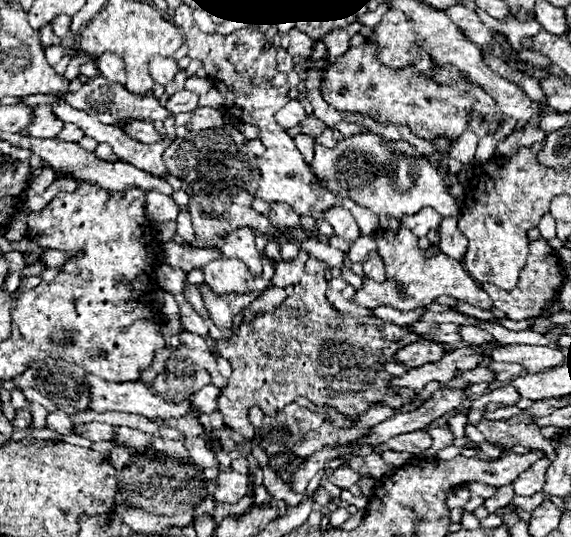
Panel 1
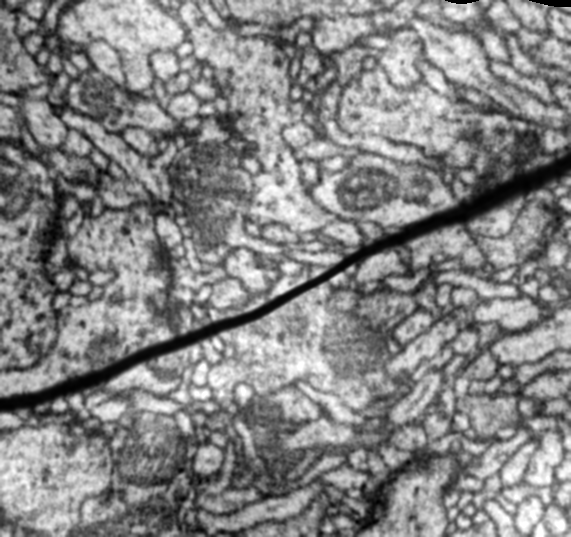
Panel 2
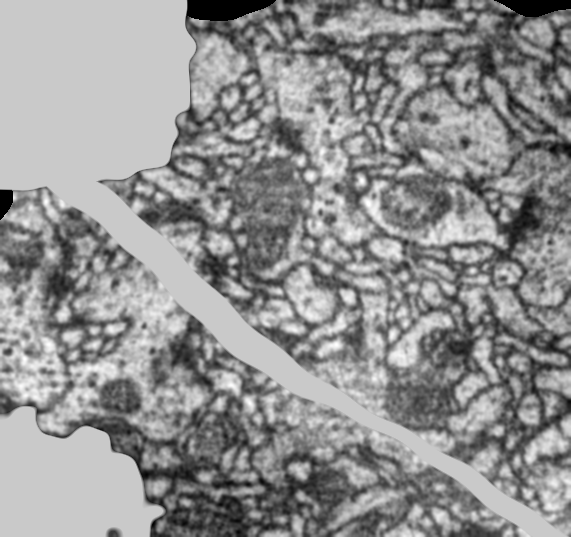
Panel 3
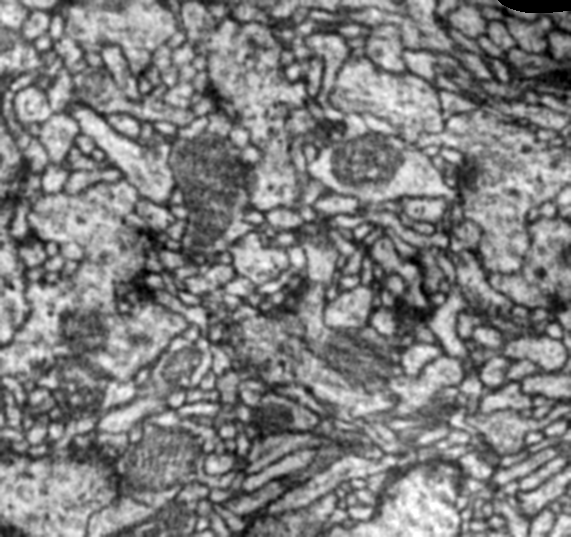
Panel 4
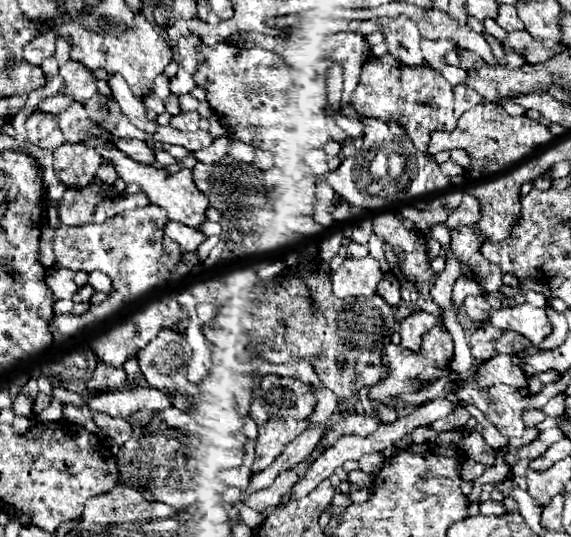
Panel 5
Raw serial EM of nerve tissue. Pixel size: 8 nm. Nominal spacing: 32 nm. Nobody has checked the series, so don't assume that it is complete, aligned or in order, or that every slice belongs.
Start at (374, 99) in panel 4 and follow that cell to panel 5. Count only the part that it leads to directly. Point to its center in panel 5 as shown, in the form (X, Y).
(419, 101)

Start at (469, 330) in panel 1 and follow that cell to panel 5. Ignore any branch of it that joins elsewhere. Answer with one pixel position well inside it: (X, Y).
(478, 308)

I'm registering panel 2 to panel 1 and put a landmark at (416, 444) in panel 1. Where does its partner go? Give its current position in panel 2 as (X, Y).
(414, 439)

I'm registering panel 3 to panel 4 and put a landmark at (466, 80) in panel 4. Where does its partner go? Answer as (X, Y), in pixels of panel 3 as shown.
(536, 103)

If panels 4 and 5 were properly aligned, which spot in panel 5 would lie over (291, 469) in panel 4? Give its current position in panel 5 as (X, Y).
(296, 457)

